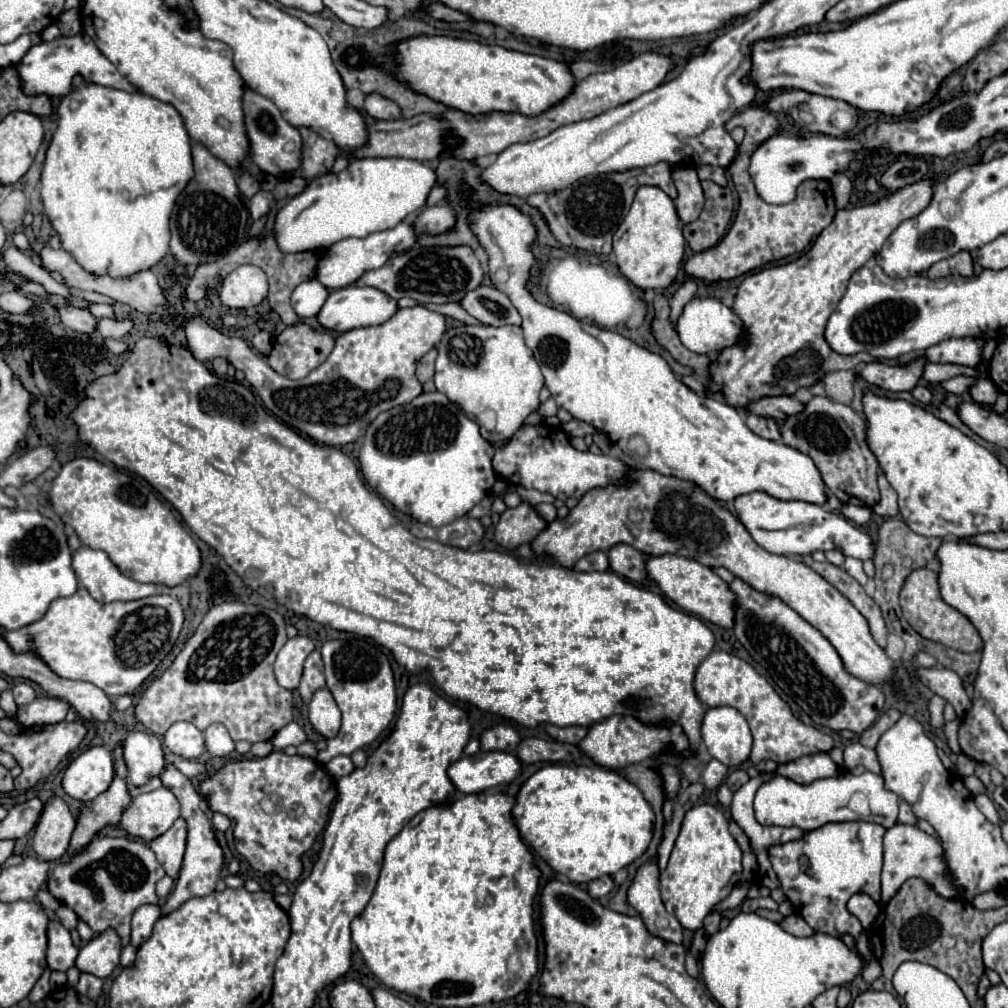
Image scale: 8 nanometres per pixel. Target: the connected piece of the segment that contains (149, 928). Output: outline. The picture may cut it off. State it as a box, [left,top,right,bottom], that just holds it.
[131,905,161,947]

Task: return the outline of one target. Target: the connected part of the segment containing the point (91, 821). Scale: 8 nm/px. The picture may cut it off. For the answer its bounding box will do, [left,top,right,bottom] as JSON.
[67,747,131,855]

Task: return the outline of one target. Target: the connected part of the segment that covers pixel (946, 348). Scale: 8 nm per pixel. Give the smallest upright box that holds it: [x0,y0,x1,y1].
[925,337,983,367]

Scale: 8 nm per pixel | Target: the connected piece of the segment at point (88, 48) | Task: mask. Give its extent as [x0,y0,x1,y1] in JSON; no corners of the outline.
[17,33,137,97]

